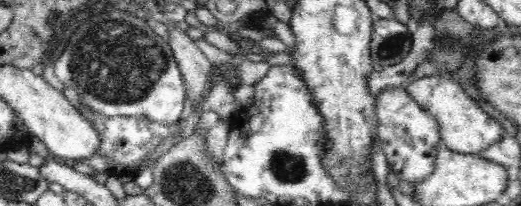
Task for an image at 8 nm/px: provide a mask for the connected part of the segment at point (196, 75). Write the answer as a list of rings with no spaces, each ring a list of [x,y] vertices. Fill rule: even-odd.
[[[169,28],[169,36],[166,40],[183,75],[185,97],[192,100],[194,110],[198,109],[200,103],[204,101],[204,91],[213,65],[200,52],[194,40],[180,28]]]

